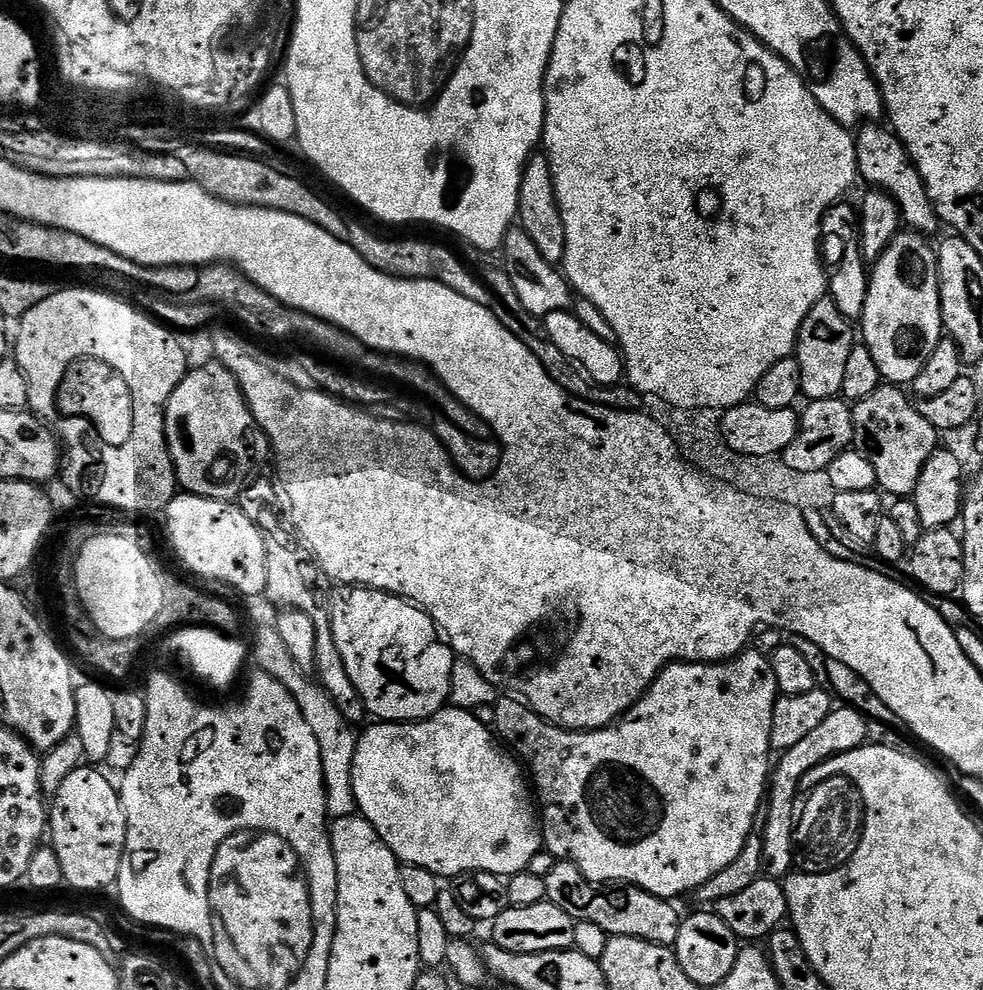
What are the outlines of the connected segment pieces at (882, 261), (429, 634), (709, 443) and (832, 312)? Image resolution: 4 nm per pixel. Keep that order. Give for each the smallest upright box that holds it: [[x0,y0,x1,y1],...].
[[862,230,945,386],[332,586,454,722],[662,408,836,518],[794,298,858,401]]

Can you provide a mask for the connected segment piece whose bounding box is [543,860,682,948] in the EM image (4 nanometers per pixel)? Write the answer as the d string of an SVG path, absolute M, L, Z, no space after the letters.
M568 860L559 861L550 874L546 874L547 903L558 906L558 910L566 910L574 921L594 922L594 926L602 926L609 936L633 936L646 942L661 944L663 948L672 948L678 938L682 912L671 900L663 900L660 896L650 894L633 884L599 884L590 882Z

